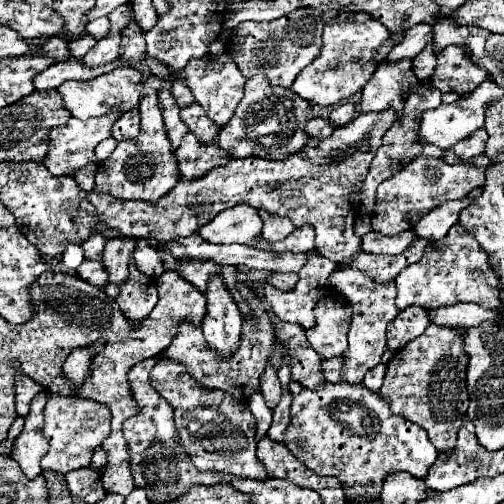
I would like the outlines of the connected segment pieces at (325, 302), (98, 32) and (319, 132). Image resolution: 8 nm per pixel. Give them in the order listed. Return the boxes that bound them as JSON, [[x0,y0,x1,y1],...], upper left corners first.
[[305,291,353,359],[85,17,109,39],[305,117,333,139]]

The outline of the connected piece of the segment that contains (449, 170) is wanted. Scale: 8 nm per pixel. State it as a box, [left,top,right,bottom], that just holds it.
[371,157,485,237]

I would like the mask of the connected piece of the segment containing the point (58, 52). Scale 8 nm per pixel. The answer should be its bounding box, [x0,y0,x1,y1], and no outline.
[39,37,71,61]

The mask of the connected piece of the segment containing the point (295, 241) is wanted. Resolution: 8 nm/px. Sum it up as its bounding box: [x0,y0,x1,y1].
[255,225,315,253]

